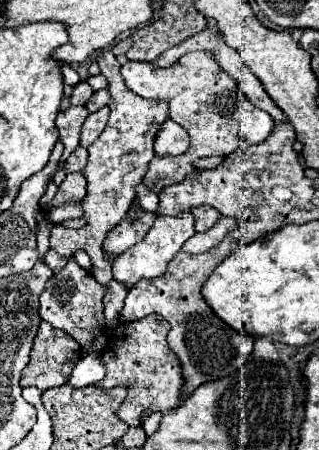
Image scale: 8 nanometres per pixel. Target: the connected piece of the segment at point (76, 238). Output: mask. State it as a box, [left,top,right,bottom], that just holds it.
[50,51,168,285]

